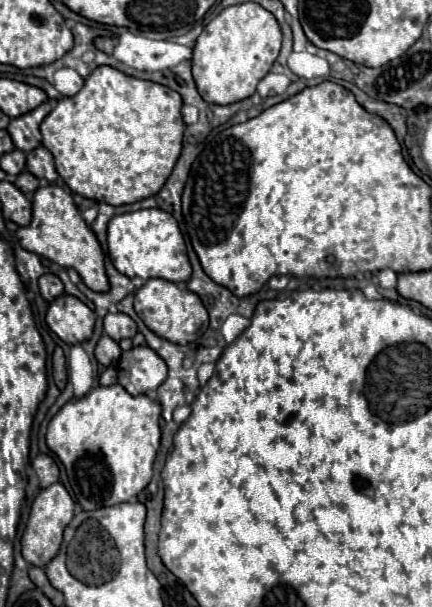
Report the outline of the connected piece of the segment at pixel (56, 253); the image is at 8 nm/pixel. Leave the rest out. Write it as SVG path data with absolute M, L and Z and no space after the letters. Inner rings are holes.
M58 185L38 187L32 199L32 223L28 227L20 227L16 231L16 237L20 239L20 245L28 249L30 253L36 253L40 257L46 257L54 263L58 263L64 269L74 269L88 289L96 293L110 291L110 283L104 269L104 253L102 247L92 233L92 229L84 223L80 209L74 205L72 195Z

